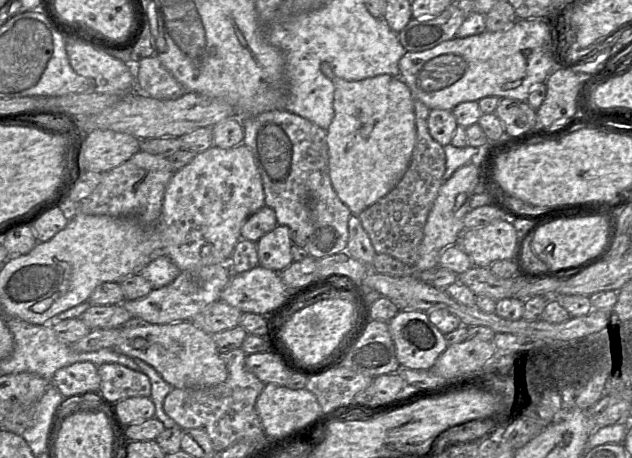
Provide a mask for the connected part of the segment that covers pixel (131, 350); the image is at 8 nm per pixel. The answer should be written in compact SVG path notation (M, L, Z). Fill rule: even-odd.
M132 321L121 327L114 349L131 358L138 358L153 367L173 388L213 387L228 377L226 364L211 334L192 321L170 324L148 324Z

